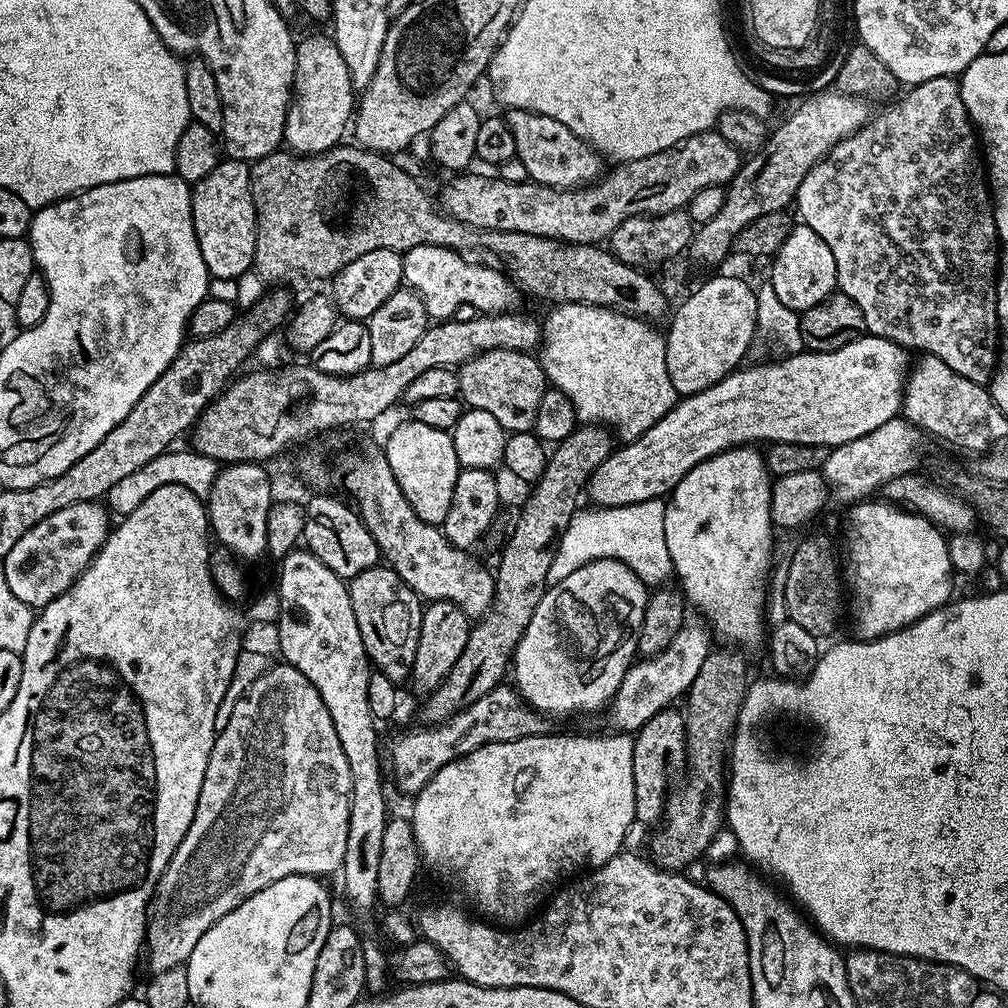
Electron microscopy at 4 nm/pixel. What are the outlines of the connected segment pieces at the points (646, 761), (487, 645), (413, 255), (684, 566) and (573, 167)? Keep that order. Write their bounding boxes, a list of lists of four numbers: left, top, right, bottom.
[[634,707,686,825],[420,423,614,725],[403,246,518,322],[666,446,774,645],[506,108,602,188]]

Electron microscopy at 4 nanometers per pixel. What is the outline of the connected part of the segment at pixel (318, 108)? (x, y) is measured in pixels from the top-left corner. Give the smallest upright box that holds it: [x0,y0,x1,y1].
[284,34,356,155]

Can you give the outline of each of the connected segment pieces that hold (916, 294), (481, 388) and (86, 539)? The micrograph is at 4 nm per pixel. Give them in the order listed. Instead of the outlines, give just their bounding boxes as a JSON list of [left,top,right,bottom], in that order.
[[794,76,998,385],[459,350,546,433],[2,502,110,610]]

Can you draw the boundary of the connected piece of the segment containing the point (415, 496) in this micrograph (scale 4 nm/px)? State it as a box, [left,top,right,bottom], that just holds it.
[382,419,461,525]

